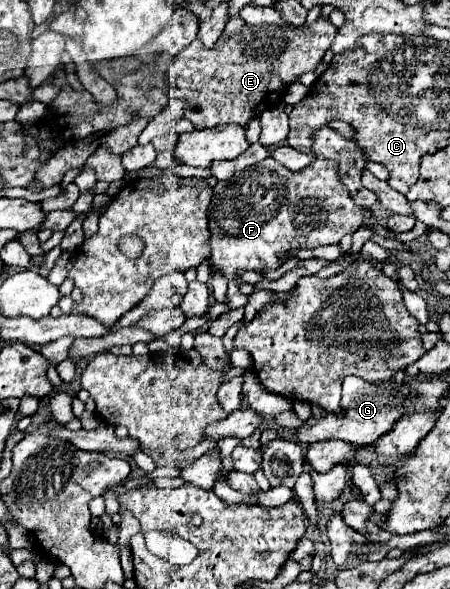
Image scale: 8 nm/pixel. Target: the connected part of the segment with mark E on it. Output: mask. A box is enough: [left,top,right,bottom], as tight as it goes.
[167,19,337,129]

